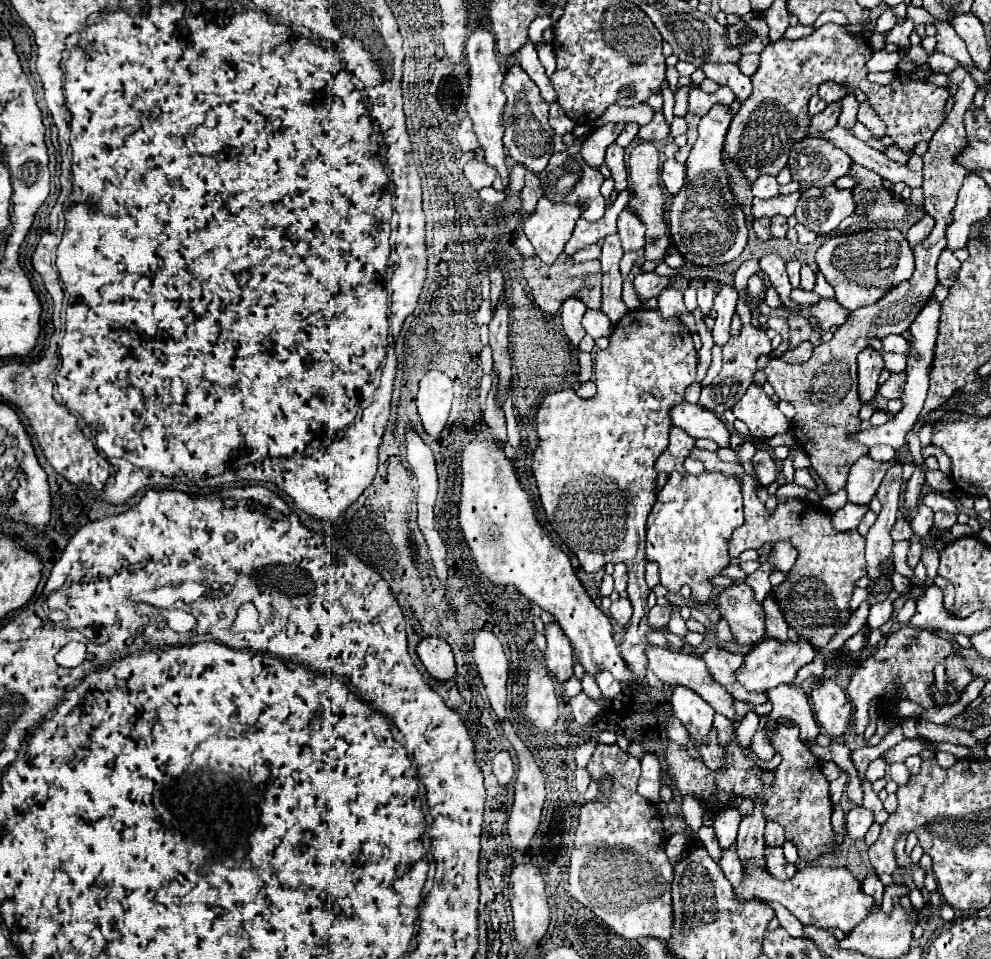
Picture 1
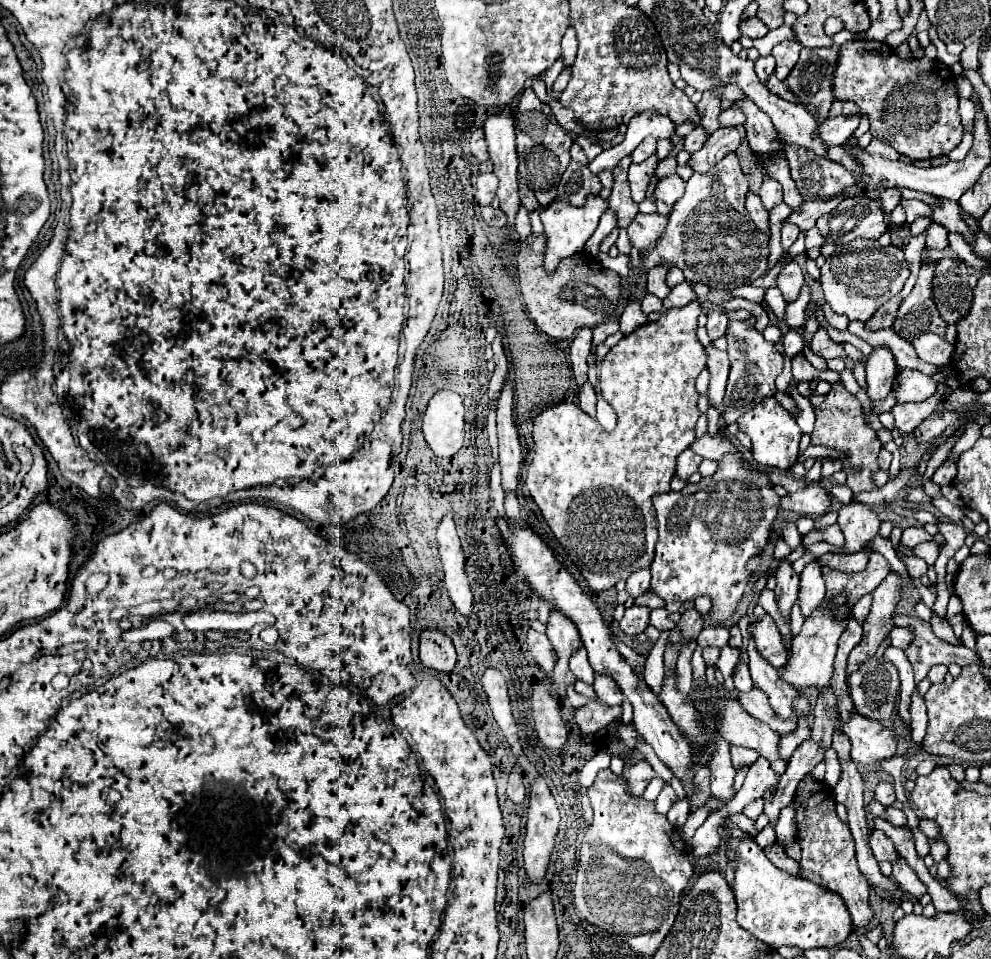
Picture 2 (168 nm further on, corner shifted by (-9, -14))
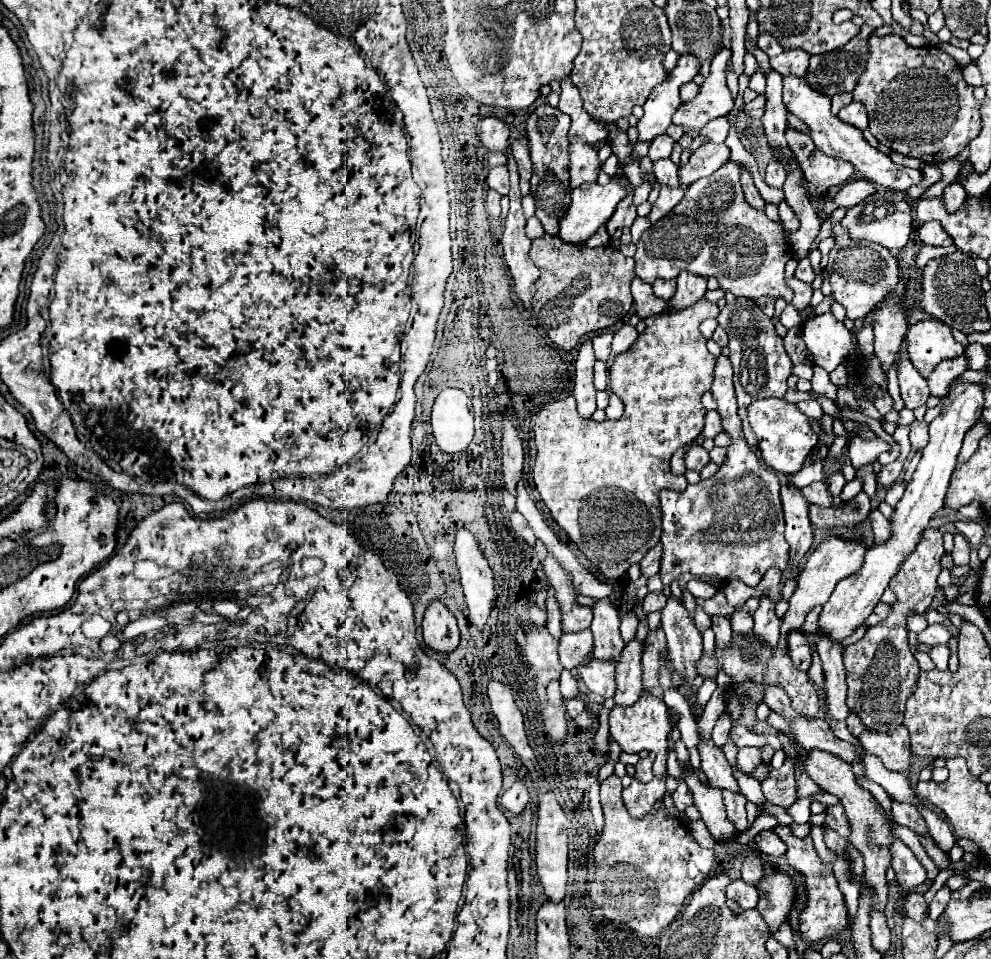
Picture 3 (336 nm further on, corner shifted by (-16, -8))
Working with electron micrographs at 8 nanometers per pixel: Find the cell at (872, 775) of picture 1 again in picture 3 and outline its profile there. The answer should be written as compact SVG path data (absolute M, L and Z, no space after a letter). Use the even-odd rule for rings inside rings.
M892 802L892 814L896 814L896 822L900 826L910 828L916 836L928 836L928 828L924 818L920 816L920 812L908 804L900 804L900 802Z

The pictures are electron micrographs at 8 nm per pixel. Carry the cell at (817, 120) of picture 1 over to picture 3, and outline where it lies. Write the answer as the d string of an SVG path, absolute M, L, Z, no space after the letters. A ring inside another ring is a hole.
M852 102L848 106L844 106L840 112L838 112L838 118L856 126L858 130L866 130L868 128L868 116L866 116L866 110L864 110L864 104L862 102Z

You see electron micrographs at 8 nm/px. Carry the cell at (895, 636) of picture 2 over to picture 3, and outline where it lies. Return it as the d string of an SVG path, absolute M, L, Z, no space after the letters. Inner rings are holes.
M932 624L932 626L928 626L924 632L920 632L918 634L918 640L922 642L922 644L928 644L928 646L934 646L934 644L944 644L944 646L948 646L948 642L954 638L954 634L948 630L948 628L944 628L942 624Z

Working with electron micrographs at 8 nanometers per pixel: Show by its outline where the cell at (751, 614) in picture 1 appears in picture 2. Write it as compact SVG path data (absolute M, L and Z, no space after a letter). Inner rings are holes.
M763 614L763 618L755 620L749 630L751 630L753 642L757 646L757 652L761 656L765 656L765 660L773 668L781 668L781 664L785 664L785 660L787 660L787 648L783 646L775 620L769 614Z

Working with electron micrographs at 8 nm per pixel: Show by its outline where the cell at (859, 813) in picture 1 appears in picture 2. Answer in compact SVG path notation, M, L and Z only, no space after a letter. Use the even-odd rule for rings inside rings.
M871 830L869 846L871 846L873 856L875 856L877 860L895 860L895 856L897 856L893 842L891 842L889 836L885 836L885 832L881 832L881 830Z

